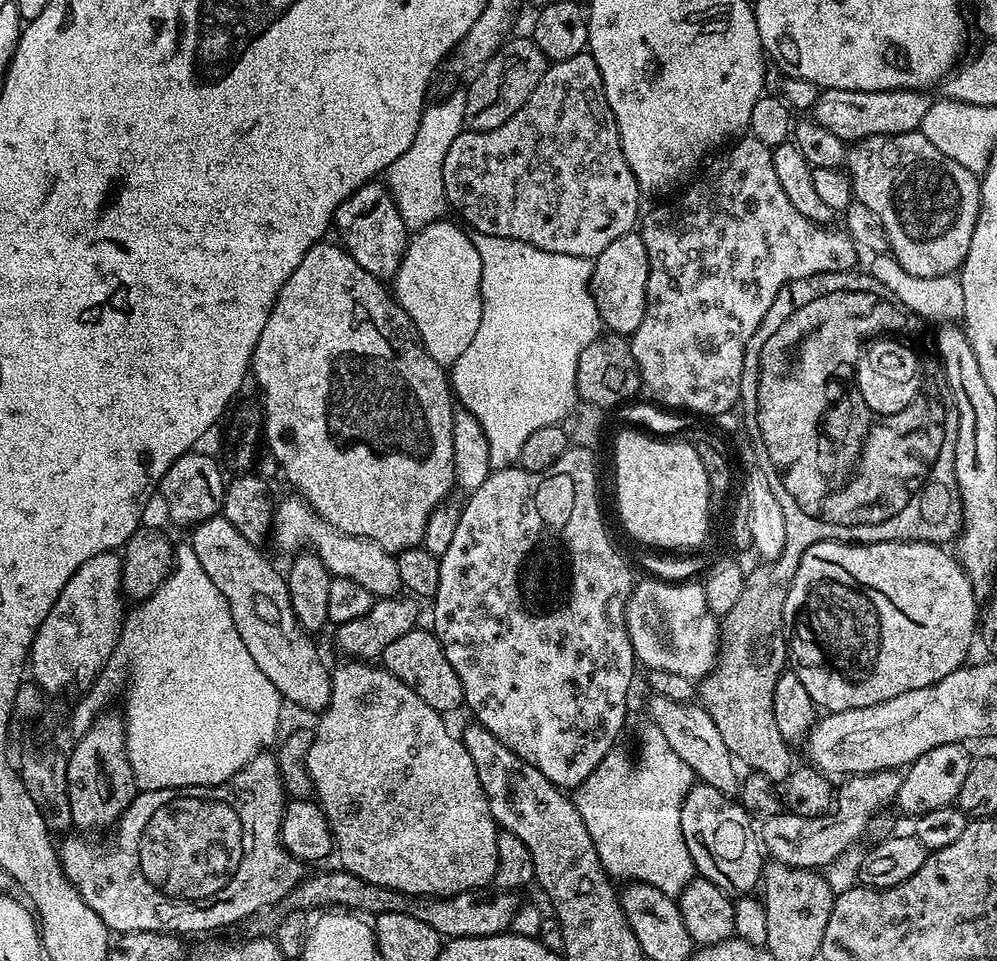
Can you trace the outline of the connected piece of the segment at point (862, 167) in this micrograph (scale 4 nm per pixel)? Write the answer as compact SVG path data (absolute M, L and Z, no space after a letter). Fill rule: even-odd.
M919 130L855 141L848 150L846 171L852 177L854 199L869 210L874 210L882 226L886 226L890 256L900 263L900 272L914 274L918 278L938 278L959 273L970 250L974 226L980 213L980 181L976 174L942 154Z

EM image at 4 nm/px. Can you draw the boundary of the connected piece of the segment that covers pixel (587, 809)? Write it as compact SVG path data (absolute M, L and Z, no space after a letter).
M651 722L645 725L640 732L640 757L636 764L628 768L628 788L592 788L602 778L604 771L611 770L614 760L609 755L602 758L598 766L594 766L594 774L586 778L584 785L575 789L574 799L578 814L582 814L582 822L586 822L586 830L590 830L598 858L613 877L621 876L624 882L637 880L648 883L676 898L694 879L690 850L686 850L686 842L682 838L682 802L692 789L694 777L690 766L686 766L686 762L682 762L682 758L670 750L670 742L666 742L662 730L658 730L658 726Z

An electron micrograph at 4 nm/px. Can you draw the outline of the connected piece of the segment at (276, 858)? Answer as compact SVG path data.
M265 750L260 753L260 755L254 757L252 761L249 762L245 768L238 770L238 774L234 774L225 784L217 784L214 788L163 788L162 790L150 790L145 792L143 790L137 791L134 799L130 802L130 806L121 814L119 820L116 821L114 825L114 831L111 833L112 845L108 849L104 849L102 845L95 844L92 840L87 840L87 835L76 834L80 836L72 836L73 834L68 834L63 837L64 841L59 841L58 851L60 853L60 864L64 867L64 873L70 878L70 882L80 893L82 898L86 902L86 906L90 906L90 910L94 910L94 914L98 914L98 918L102 918L102 922L108 928L109 933L112 934L123 934L126 932L171 932L173 934L185 934L184 932L208 932L204 934L212 934L215 928L224 928L227 924L236 924L239 920L244 920L247 916L252 916L255 912L260 912L263 908L268 908L271 904L276 904L281 900L281 902L287 901L290 893L294 891L295 888L300 885L301 880L305 879L306 871L304 872L305 865L301 861L296 860L290 855L288 851L284 849L284 844L280 840L280 823L284 817L284 805L286 803L286 793L284 787L282 786L282 778L280 777L280 771L278 770L278 762L276 761L275 755L271 751Z

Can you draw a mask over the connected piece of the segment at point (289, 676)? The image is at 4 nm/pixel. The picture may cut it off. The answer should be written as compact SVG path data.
M212 516L191 529L190 543L202 570L210 582L222 590L238 630L238 638L246 645L250 658L274 682L281 697L308 712L323 712L332 697L332 674L329 665L320 661L311 635L296 623L294 606L290 606L290 590L285 573L263 556L257 545L246 542L223 516Z

